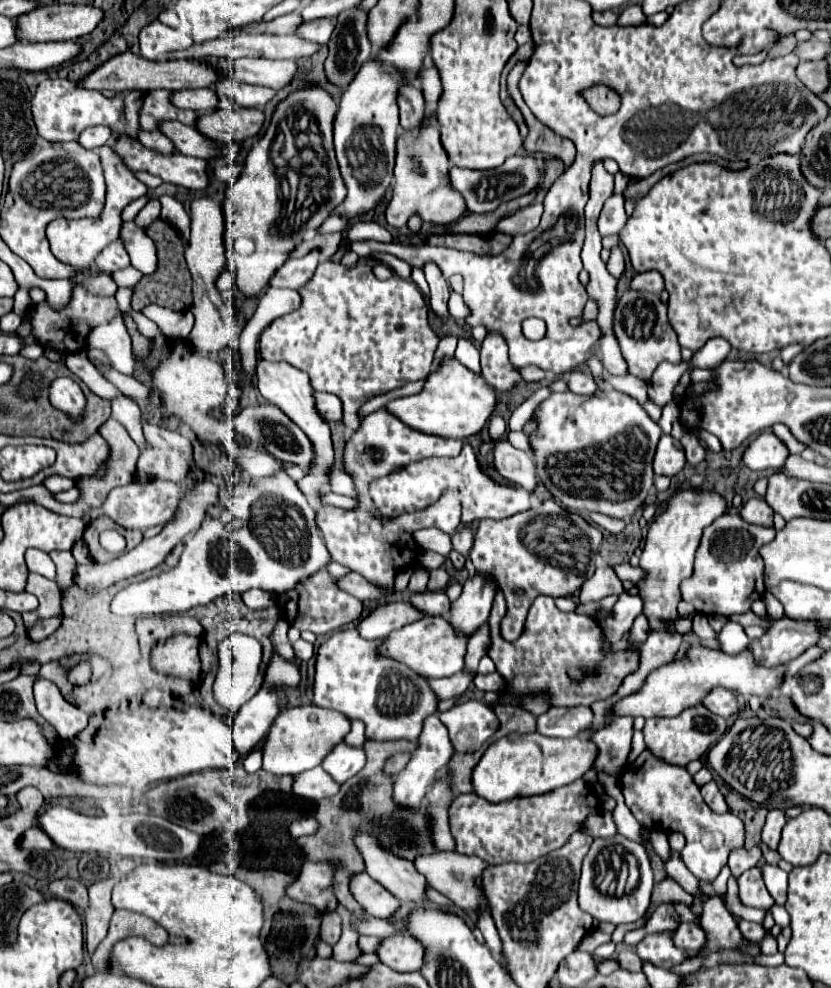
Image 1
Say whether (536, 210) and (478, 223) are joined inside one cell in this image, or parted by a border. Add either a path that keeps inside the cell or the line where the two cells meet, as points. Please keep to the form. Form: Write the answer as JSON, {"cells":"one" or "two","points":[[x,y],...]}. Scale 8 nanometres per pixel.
{"cells":"two","points":[[494,233],[496,223],[501,218],[511,215],[534,202]]}

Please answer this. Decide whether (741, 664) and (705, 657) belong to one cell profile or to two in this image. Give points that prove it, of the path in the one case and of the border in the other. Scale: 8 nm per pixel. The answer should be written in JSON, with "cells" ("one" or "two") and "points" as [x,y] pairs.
{"cells":"one","points":[[723,666]]}

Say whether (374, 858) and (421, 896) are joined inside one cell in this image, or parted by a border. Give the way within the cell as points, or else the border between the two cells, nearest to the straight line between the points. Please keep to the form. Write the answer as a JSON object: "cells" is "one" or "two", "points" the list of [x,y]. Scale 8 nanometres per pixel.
{"cells":"one","points":[[396,881]]}

